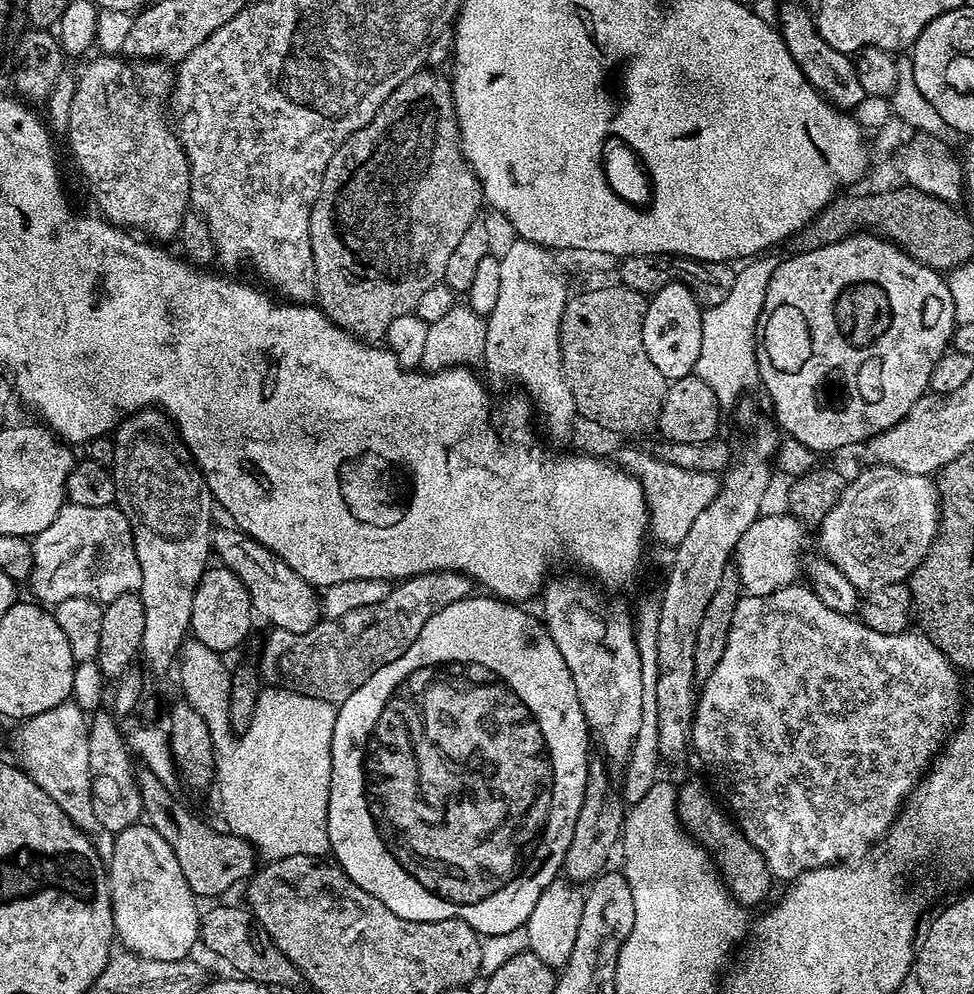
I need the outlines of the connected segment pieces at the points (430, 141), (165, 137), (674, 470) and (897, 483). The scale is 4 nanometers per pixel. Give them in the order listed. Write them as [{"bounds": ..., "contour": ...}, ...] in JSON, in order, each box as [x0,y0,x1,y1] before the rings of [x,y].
[{"bounds":[310,70,485,342],"contour":[[[421,70],[410,74],[386,102],[330,158],[330,166],[326,166],[326,174],[322,178],[322,190],[314,202],[314,210],[310,214],[310,246],[314,254],[314,278],[316,279],[316,299],[320,311],[330,318],[342,330],[346,330],[350,335],[357,336],[365,342],[380,342],[387,337],[390,326],[396,319],[403,316],[411,316],[415,313],[418,302],[422,299],[422,293],[430,290],[430,286],[441,283],[446,274],[446,266],[450,259],[450,254],[454,251],[454,246],[458,246],[462,234],[470,230],[472,224],[477,223],[481,215],[482,205],[485,203],[484,191],[480,185],[480,179],[474,174],[474,170],[464,157],[464,151],[460,149],[460,127],[456,121],[456,107],[452,101],[452,85],[447,75],[439,76],[436,72]]]},{"bounds":[66,56,190,241],"contour":[[[96,56],[75,79],[66,139],[76,168],[88,183],[88,192],[100,207],[99,215],[109,224],[143,234],[153,241],[175,241],[183,218],[190,211],[190,165],[166,115],[174,83],[173,69],[159,58]]]},{"bounds":[614,448,721,550],"contour":[[[620,448],[614,457],[617,468],[633,476],[644,488],[644,501],[648,507],[648,532],[660,544],[665,544],[668,550],[686,538],[690,525],[698,519],[698,514],[714,502],[721,481],[711,472],[698,470],[682,470],[682,466],[670,466],[662,462],[651,451],[643,452],[640,448]]]},{"bounds":[818,467,940,590],"contour":[[[871,467],[845,483],[840,500],[818,525],[827,563],[836,566],[858,590],[907,581],[926,558],[940,528],[940,498],[932,476]]]}]

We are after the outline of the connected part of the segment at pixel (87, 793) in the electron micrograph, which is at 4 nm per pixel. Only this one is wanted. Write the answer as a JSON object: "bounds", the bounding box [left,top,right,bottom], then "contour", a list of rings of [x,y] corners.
{"bounds":[10,700,116,862],"contour":[[[67,700],[43,714],[23,721],[17,727],[20,729],[14,731],[10,738],[10,750],[18,766],[86,833],[101,860],[108,862],[113,858],[116,834],[98,822],[98,816],[93,809],[88,725],[84,710],[77,706],[75,701]]]}

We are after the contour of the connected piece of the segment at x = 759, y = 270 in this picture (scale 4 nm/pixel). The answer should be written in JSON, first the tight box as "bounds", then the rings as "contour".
{"bounds":[695,254,780,406],"contour":[[[764,254],[743,263],[737,271],[729,297],[718,306],[703,311],[702,347],[695,373],[712,388],[722,406],[735,405],[747,391],[745,389],[755,385],[759,379],[760,316],[765,305],[766,288],[780,261],[778,256],[772,255]]]}

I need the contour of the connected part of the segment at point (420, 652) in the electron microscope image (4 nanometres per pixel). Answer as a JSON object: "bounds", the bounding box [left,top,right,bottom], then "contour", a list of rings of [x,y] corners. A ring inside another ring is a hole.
{"bounds":[328,594,590,937],"contour":[[[473,594],[467,596],[462,602],[454,602],[454,606],[446,606],[446,610],[438,610],[426,626],[422,626],[422,634],[414,638],[414,646],[406,650],[394,662],[379,668],[374,674],[370,674],[367,682],[362,682],[346,702],[338,706],[336,721],[334,722],[334,738],[332,739],[332,773],[330,774],[330,798],[328,799],[328,846],[331,855],[337,864],[342,866],[342,870],[362,890],[374,894],[382,906],[394,910],[398,918],[406,918],[410,922],[438,922],[439,920],[461,920],[466,922],[474,931],[479,932],[481,937],[509,934],[512,930],[525,927],[530,918],[530,912],[538,903],[538,898],[542,897],[542,892],[546,890],[552,882],[561,875],[566,850],[570,850],[570,838],[574,838],[574,822],[578,818],[578,810],[582,810],[582,798],[586,794],[586,782],[588,781],[588,766],[590,755],[588,756],[588,740],[590,744],[590,729],[586,718],[582,714],[582,706],[578,702],[578,690],[574,690],[574,678],[570,678],[570,666],[566,666],[566,658],[558,654],[558,646],[554,646],[554,638],[550,638],[548,629],[544,627],[539,619],[536,620],[528,612],[523,612],[523,607],[515,603],[499,599],[491,594]]]}

